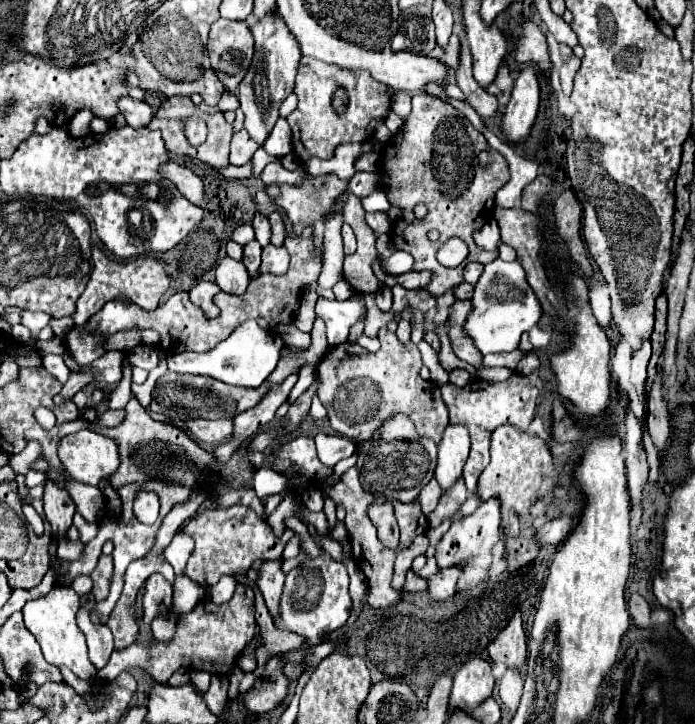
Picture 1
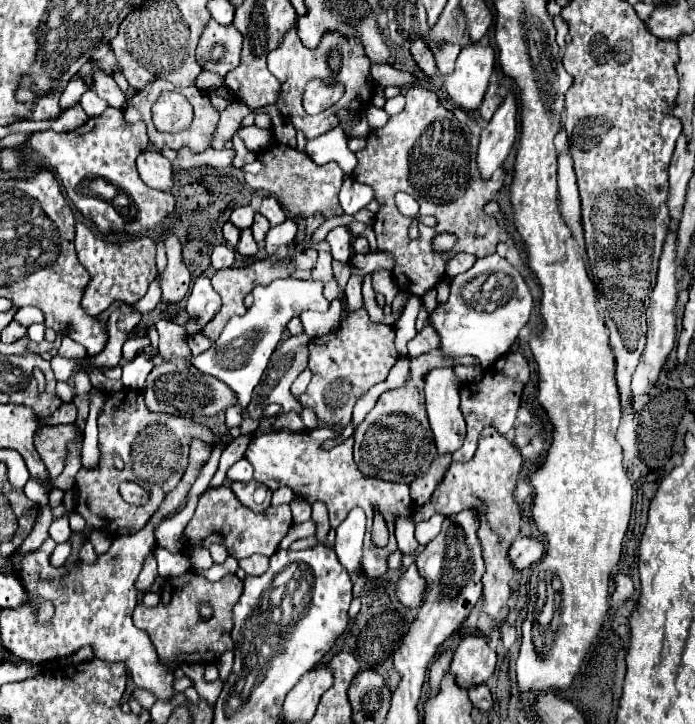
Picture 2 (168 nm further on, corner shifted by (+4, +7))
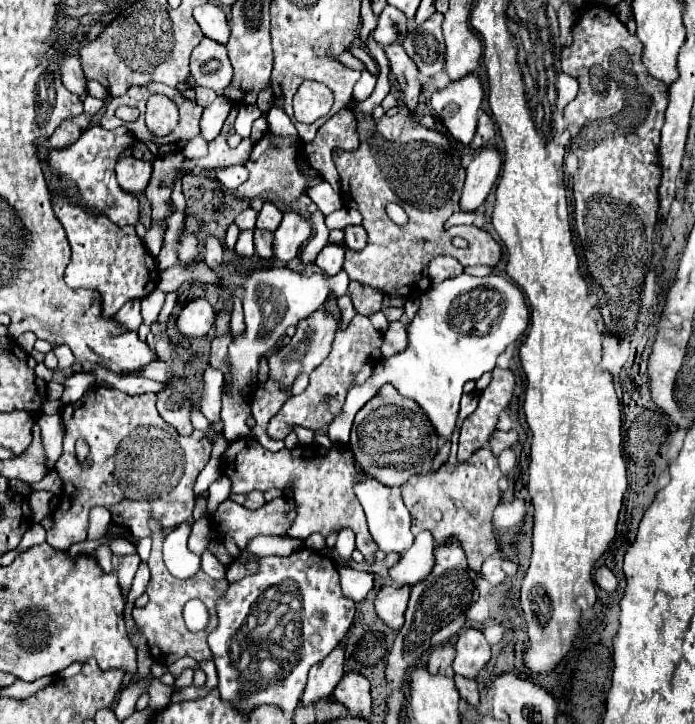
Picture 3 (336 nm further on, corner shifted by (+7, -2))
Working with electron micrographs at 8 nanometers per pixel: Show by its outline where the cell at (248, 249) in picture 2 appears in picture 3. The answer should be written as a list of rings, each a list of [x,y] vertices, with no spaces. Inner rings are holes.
[[[242,231],[236,243],[238,257],[252,257],[254,255],[254,243],[252,243],[252,231]]]

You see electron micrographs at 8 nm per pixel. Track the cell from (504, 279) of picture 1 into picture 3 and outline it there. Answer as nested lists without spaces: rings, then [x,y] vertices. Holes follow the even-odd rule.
[[[464,273],[438,285],[432,283],[420,297],[420,309],[414,321],[406,327],[410,339],[406,351],[380,361],[366,383],[348,391],[342,415],[328,427],[330,441],[340,445],[349,442],[356,411],[360,411],[384,383],[392,383],[402,395],[414,399],[428,415],[438,437],[450,439],[460,413],[462,385],[492,371],[496,367],[496,357],[512,345],[526,327],[528,305],[524,293],[502,275],[472,277]],[[452,327],[456,327],[456,331],[452,331]]]

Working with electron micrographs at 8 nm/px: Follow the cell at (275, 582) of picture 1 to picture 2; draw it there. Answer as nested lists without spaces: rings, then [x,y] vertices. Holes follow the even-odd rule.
[[[251,556],[251,558],[245,558],[245,560],[239,560],[239,568],[243,568],[245,574],[251,574],[251,576],[261,576],[269,566],[269,558],[265,556]]]

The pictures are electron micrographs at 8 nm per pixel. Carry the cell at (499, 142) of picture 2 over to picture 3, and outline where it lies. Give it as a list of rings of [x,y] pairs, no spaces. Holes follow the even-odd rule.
[[[484,145],[476,159],[466,167],[466,183],[460,197],[462,211],[478,209],[488,197],[492,185],[500,173],[500,149],[496,145]]]

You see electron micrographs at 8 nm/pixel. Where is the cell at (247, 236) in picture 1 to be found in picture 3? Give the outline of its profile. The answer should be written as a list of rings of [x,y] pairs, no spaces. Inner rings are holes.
[[[246,209],[246,211],[242,211],[238,217],[236,217],[236,225],[244,231],[244,229],[254,229],[256,227],[256,211],[254,209]]]

